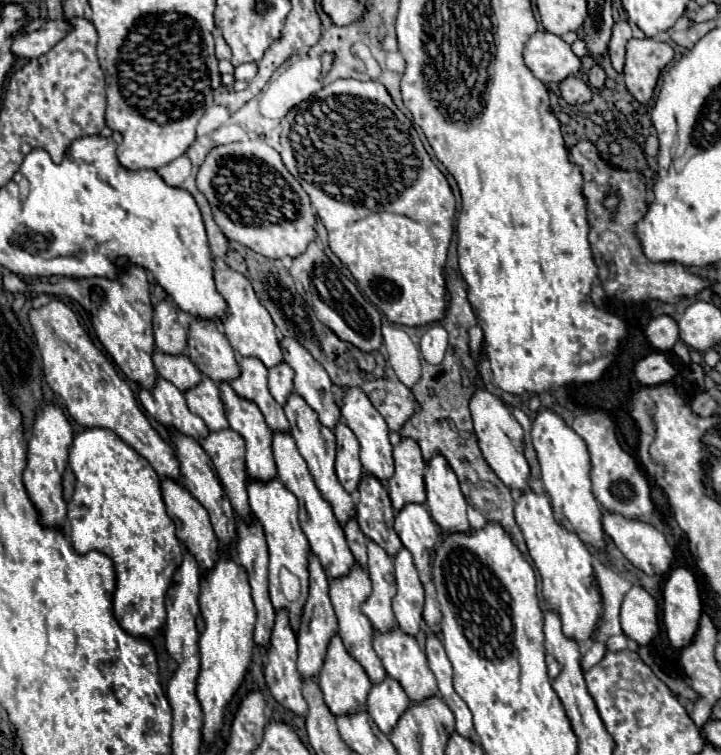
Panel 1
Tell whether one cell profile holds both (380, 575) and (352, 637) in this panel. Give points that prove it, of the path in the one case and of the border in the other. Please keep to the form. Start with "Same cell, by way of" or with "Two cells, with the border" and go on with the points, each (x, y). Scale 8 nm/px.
Two cells, with the border (366, 568), (372, 581), (372, 591), (367, 600), (361, 605), (361, 611), (369, 618), (374, 630)

